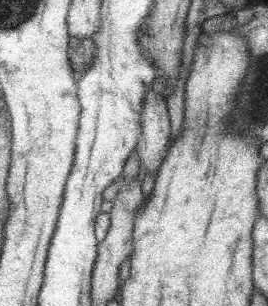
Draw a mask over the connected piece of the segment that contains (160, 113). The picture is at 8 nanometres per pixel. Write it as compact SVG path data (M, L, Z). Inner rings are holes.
M153 88L147 90L141 114L141 136L137 142L137 152L140 163L145 170L157 178L159 166L163 158L169 154L169 136L171 136L171 122L167 112L166 98L162 93L155 92Z

